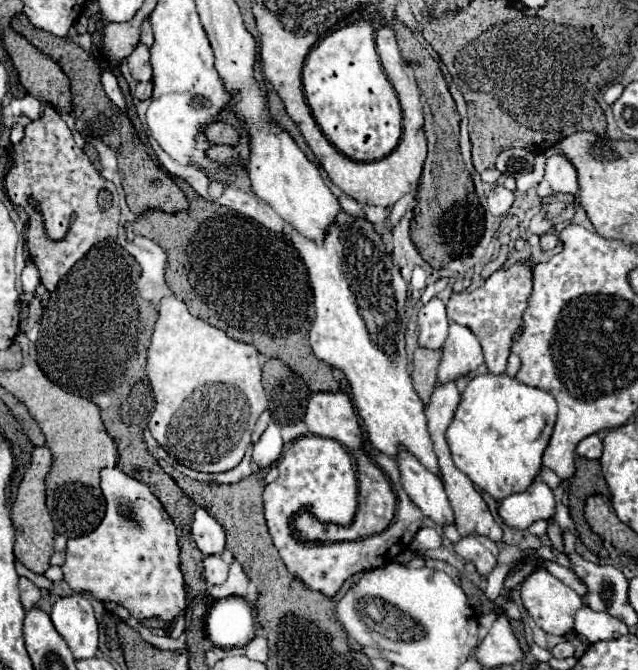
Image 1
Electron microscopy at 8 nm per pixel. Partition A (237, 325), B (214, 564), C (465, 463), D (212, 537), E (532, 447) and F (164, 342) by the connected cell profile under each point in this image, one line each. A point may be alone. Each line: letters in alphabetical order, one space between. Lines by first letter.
A
B
C E
D
F

